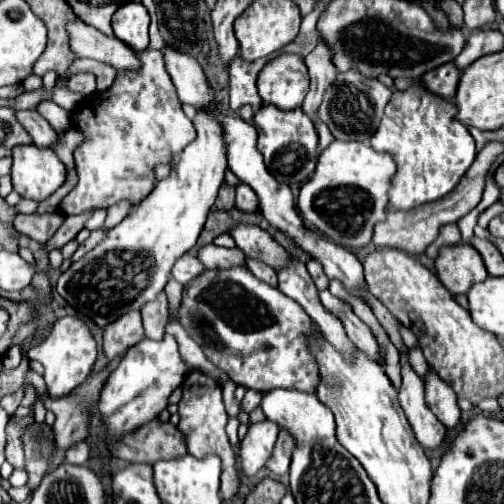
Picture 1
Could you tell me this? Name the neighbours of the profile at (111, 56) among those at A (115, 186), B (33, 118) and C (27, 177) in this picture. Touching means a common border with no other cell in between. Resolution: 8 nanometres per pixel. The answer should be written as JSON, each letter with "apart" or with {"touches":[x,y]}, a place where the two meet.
{"A":{"touches":[133,69]},"B":"apart","C":"apart"}

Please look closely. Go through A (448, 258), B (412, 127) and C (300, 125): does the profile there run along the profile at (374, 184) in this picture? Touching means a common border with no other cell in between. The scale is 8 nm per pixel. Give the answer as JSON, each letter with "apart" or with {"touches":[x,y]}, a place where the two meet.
{"A":"apart","B":{"touches":[395,171]},"C":{"touches":[313,171]}}

